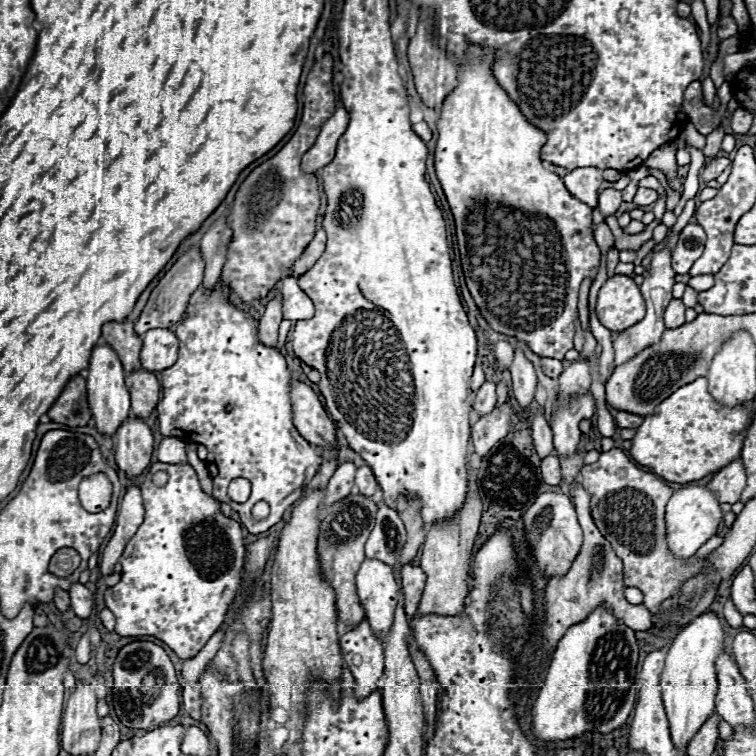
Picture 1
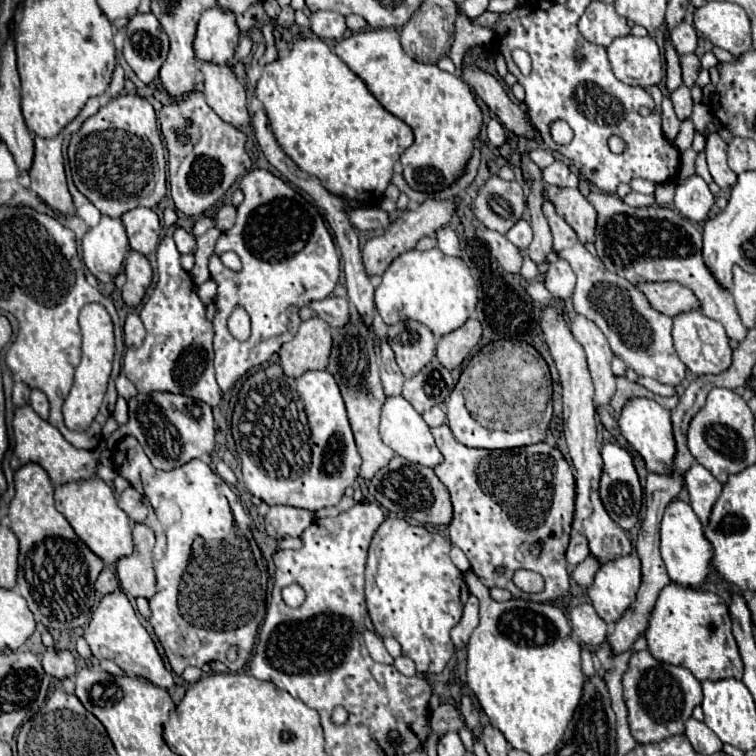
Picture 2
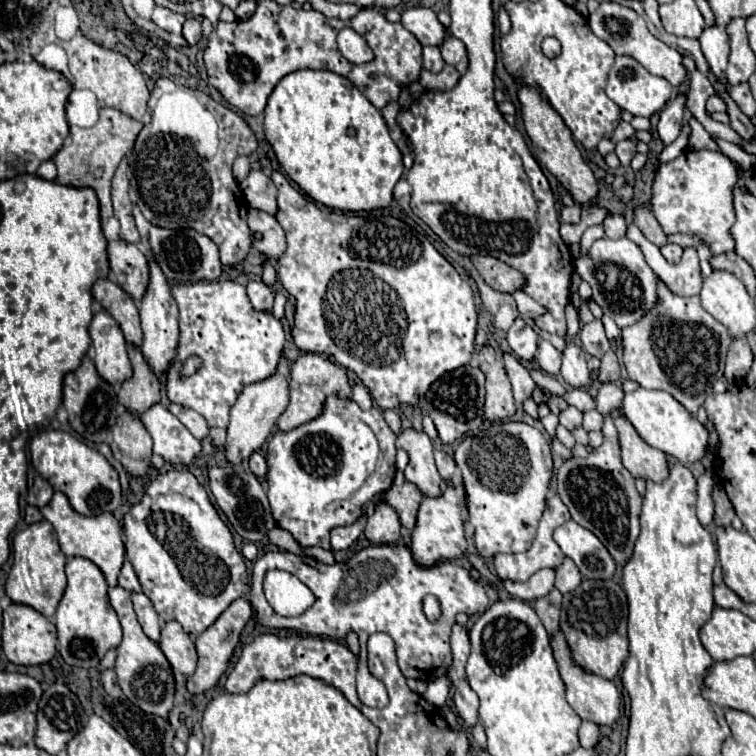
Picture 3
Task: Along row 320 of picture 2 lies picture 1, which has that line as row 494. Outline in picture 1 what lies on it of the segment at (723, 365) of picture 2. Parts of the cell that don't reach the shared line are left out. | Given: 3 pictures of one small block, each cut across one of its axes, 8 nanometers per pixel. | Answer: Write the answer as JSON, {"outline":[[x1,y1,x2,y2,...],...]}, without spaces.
{"outline":[[698,482,686,484,684,488,672,494,666,506,666,540,670,552,678,558,688,558,696,554,700,546,704,546,712,536,716,536,720,524,722,524,722,508,718,496,706,486,700,486]]}

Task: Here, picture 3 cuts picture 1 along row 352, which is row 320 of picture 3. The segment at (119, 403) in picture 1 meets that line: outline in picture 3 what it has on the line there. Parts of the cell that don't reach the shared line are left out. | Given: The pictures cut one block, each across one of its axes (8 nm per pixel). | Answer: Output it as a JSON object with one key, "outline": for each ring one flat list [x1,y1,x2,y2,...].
{"outline":[[100,310,94,314,90,322,90,338,98,374,114,386,128,380,132,374,132,366,126,354,126,340,110,312]]}

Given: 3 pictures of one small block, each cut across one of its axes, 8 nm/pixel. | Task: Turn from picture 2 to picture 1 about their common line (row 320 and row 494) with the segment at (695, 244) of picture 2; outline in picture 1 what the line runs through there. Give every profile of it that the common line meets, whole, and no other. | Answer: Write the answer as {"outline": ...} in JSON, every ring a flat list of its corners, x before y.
{"outline":[[736,458,728,466,724,466,720,472,716,472,708,484,708,488,718,494,718,500,728,504,740,502,744,486,746,486,746,470,740,458]]}

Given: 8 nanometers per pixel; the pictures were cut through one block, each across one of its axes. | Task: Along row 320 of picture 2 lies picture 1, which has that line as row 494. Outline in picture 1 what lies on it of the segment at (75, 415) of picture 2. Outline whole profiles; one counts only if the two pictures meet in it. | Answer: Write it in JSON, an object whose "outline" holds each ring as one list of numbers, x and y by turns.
{"outline":[[98,472,86,476,80,482,80,502,88,512,102,512,108,508,112,498,112,482,106,474]]}

